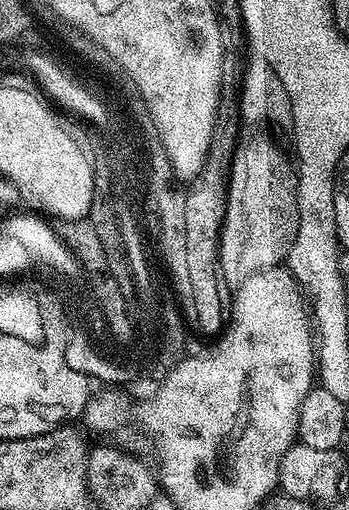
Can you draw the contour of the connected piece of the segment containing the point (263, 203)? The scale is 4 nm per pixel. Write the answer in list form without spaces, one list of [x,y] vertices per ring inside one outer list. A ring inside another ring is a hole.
[[[244,140],[235,150],[231,183],[227,187],[227,215],[218,242],[218,268],[228,290],[239,288],[249,275],[282,266],[297,239],[297,195],[293,165],[267,141]]]

